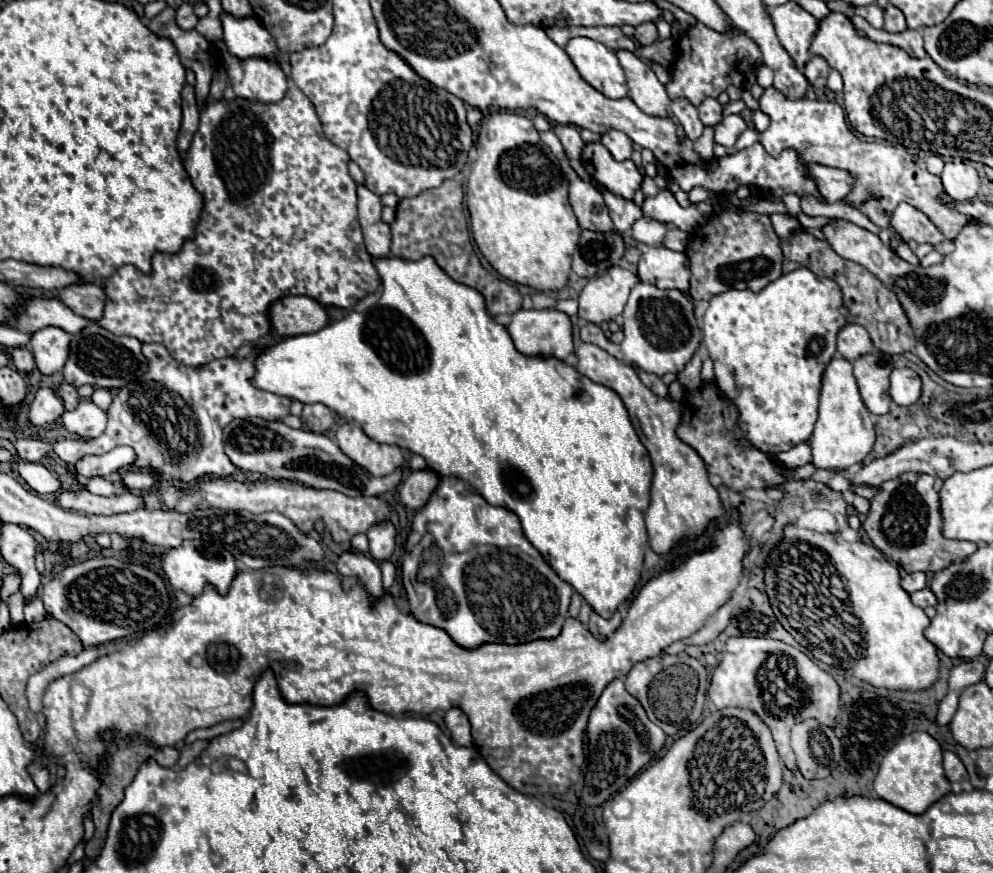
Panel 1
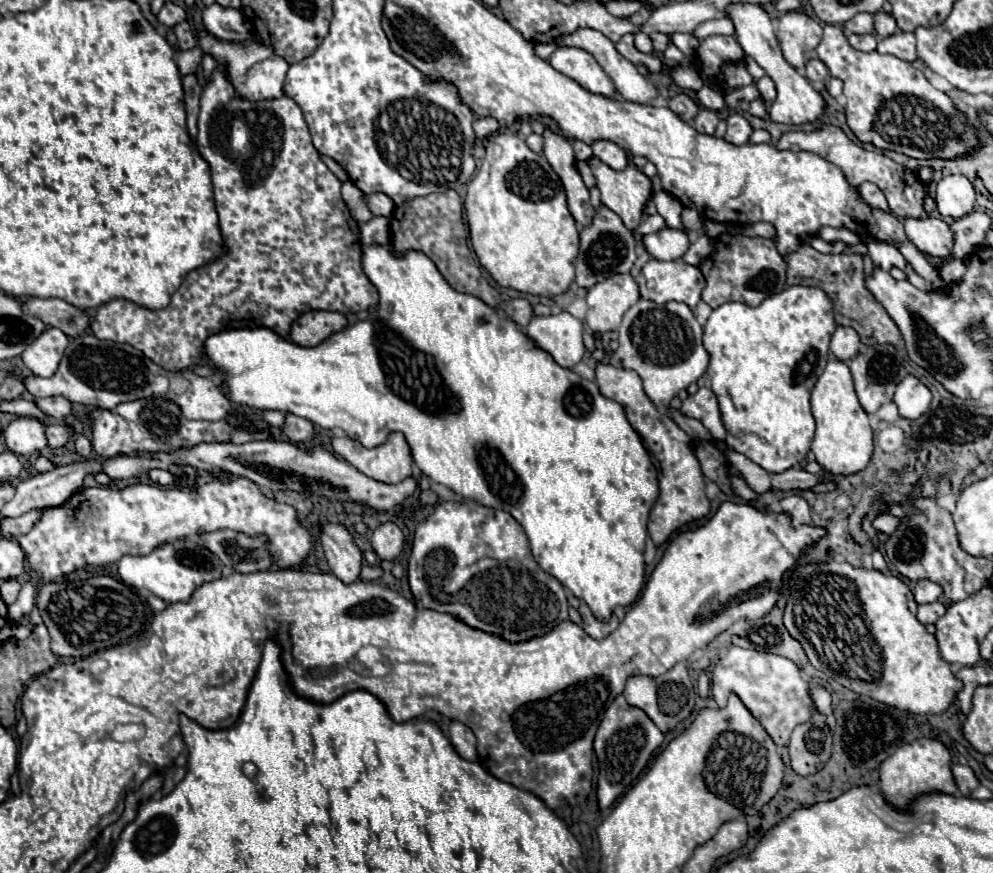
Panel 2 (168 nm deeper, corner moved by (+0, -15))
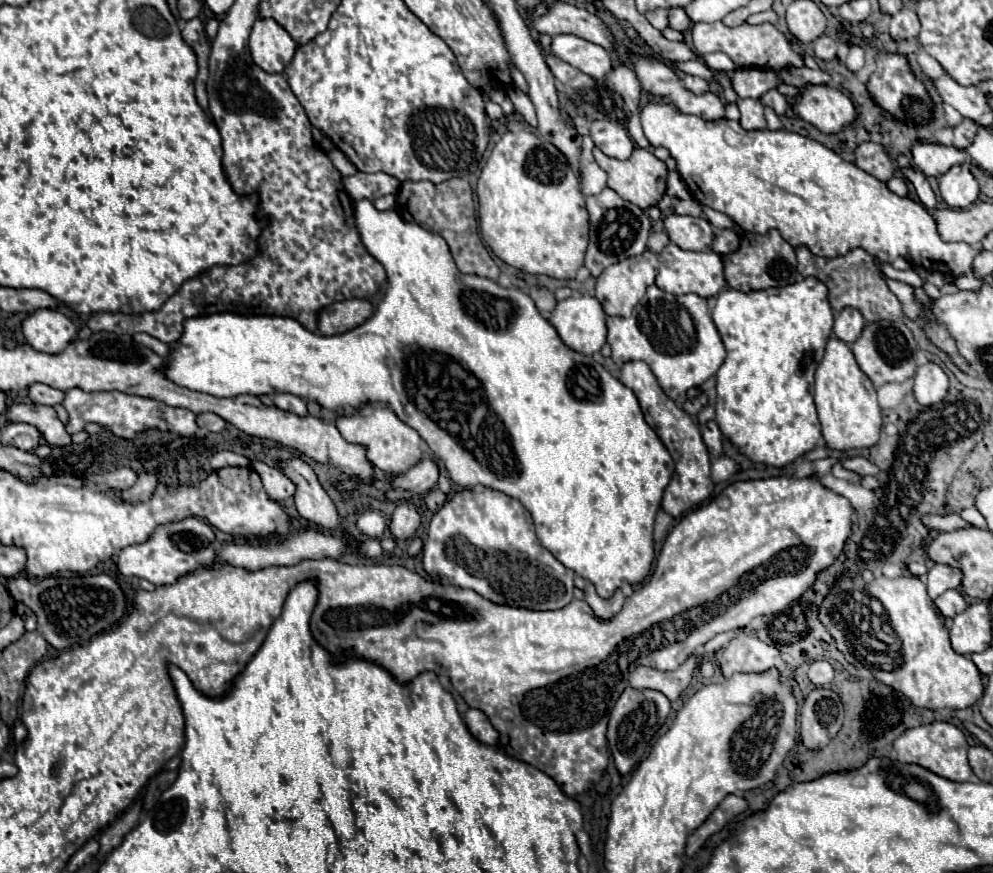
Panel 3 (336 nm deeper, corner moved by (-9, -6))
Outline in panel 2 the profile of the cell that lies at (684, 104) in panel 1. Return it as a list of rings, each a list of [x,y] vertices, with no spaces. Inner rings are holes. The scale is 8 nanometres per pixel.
[[[679,94],[679,96],[671,98],[671,100],[669,100],[669,108],[671,108],[677,116],[681,116],[681,120],[685,120],[687,124],[693,124],[693,120],[695,120],[695,116],[697,116],[697,112],[699,112],[697,102],[695,102],[691,96],[687,96],[687,94]]]

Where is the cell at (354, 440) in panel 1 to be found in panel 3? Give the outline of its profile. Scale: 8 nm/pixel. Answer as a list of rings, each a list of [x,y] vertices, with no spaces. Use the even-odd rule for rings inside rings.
[[[374,407],[370,411],[364,413],[356,413],[356,415],[342,415],[336,419],[336,427],[342,433],[342,437],[350,443],[360,443],[366,447],[366,455],[370,459],[370,463],[378,469],[382,469],[384,473],[404,473],[410,467],[414,467],[414,463],[420,461],[422,457],[422,449],[420,449],[420,435],[406,425],[404,421],[400,421],[392,409],[388,407]]]

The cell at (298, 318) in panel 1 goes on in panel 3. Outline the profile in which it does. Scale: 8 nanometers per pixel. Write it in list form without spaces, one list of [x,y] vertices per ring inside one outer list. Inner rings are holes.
[[[348,299],[324,307],[320,311],[320,333],[322,335],[340,335],[370,319],[374,307],[366,299]]]

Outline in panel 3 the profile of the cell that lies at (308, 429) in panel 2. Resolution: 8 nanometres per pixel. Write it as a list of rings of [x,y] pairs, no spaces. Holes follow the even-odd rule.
[[[274,393],[272,395],[272,401],[276,407],[284,409],[284,411],[294,411],[296,415],[308,415],[306,411],[306,403],[296,397],[296,395],[290,395],[290,393]]]

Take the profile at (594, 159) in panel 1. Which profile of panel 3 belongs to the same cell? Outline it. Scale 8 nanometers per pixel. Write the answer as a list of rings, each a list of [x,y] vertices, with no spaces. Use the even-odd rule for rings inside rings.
[[[594,147],[594,159],[596,159],[596,163],[608,173],[608,187],[614,189],[622,199],[626,199],[626,201],[638,205],[640,209],[648,209],[648,207],[652,207],[652,205],[658,205],[658,201],[660,201],[662,195],[666,193],[666,177],[668,177],[666,163],[660,161],[660,159],[658,159],[654,153],[650,153],[648,149],[636,147],[628,159],[620,161],[620,159],[606,157],[598,147]]]

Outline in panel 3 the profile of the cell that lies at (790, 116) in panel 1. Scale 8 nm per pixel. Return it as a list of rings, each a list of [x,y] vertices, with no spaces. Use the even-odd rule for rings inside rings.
[[[872,141],[862,143],[858,145],[854,155],[856,155],[856,165],[866,173],[878,177],[880,181],[888,181],[896,171],[894,161],[886,155],[884,147],[878,143],[872,143]]]

